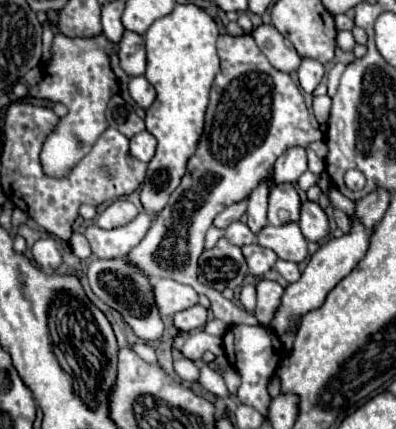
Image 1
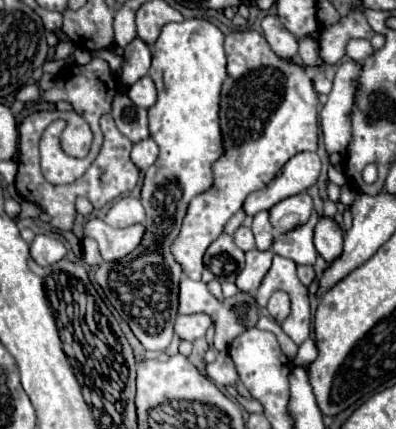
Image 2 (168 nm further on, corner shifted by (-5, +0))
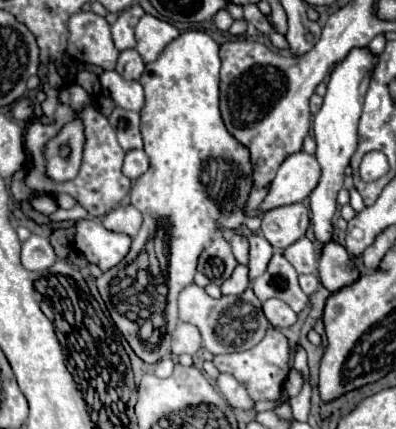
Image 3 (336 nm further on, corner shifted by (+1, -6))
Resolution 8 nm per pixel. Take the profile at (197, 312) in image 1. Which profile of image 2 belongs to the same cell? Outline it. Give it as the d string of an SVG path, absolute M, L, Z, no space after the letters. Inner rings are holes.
M195 313L195 315L179 315L175 321L175 333L181 339L195 341L199 337L205 337L207 327L211 325L211 317L207 313Z

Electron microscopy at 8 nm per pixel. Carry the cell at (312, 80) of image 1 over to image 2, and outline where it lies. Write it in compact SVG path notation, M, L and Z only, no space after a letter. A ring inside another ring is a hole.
M311 39L299 41L299 57L303 59L303 65L307 67L321 67L323 59L319 55L319 45Z

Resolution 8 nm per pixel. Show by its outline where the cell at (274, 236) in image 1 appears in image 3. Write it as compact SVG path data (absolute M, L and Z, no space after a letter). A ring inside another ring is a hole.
M301 237L297 243L287 247L283 253L287 261L297 269L297 273L317 273L315 245L307 237Z

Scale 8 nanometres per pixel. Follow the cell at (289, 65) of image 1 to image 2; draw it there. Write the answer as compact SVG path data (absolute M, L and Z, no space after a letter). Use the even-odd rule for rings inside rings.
M267 15L263 21L261 21L261 29L263 29L263 35L269 43L269 47L275 51L275 55L287 63L293 61L293 57L297 55L297 39L281 25L281 21L275 17L275 15Z

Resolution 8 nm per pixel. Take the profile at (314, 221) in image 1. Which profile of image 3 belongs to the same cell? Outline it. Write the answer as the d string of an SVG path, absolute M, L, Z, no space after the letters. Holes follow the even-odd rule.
M335 241L325 243L323 253L319 257L319 279L321 285L331 291L337 293L339 289L355 283L361 275L357 273L357 269L353 267L353 259L349 257L347 249Z

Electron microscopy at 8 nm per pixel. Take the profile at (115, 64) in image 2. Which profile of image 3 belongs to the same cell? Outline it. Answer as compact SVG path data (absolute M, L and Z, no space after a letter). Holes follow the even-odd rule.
M104 71L100 76L101 86L106 87L117 107L129 111L141 111L143 87L139 81L127 81L116 71Z

